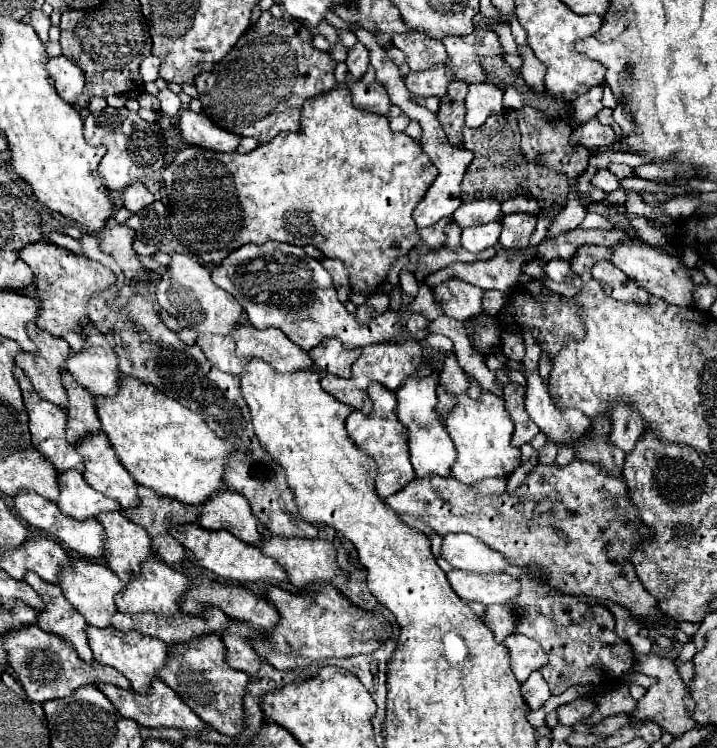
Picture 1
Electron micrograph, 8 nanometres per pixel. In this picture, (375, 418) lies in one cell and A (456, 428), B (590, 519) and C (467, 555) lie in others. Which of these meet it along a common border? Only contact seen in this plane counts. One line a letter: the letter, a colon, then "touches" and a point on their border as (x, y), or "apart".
A: apart
B: touches (400, 489)
C: apart

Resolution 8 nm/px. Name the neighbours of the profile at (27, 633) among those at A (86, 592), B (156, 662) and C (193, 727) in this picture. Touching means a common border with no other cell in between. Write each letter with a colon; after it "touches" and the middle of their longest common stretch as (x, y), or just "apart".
A: apart
B: touches (117, 670)
C: touches (114, 685)

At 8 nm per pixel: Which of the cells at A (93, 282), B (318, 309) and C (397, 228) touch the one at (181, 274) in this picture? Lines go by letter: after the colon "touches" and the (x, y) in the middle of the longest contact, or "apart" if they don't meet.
A: apart
B: touches (228, 293)
C: touches (198, 258)

